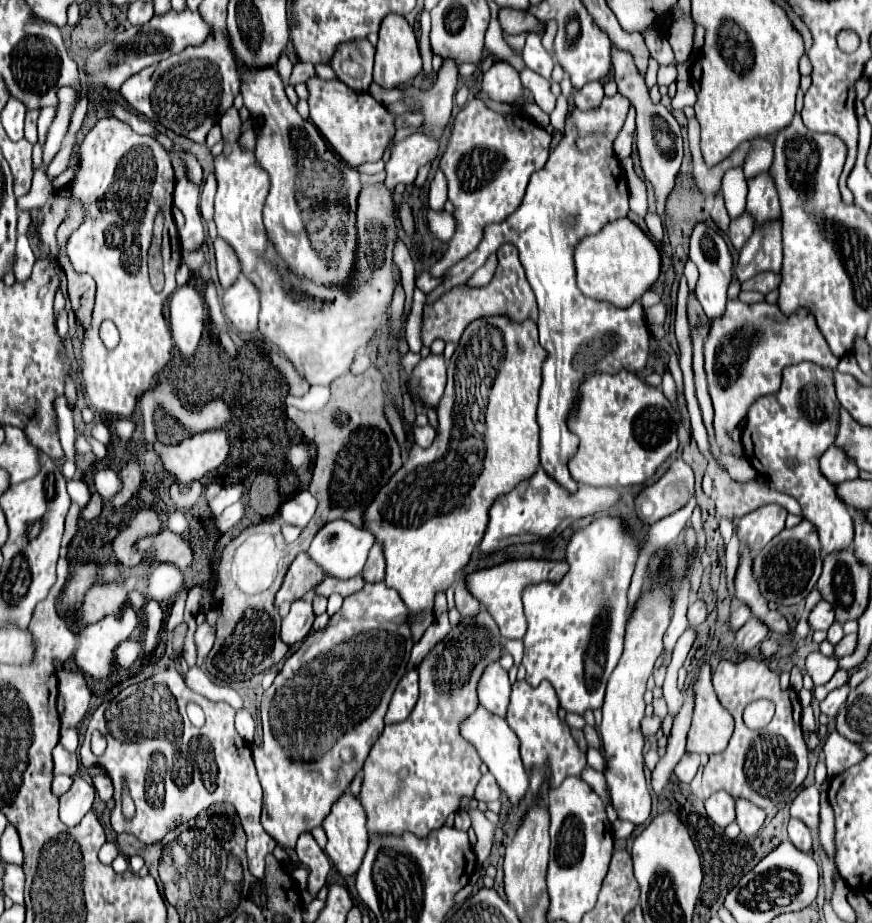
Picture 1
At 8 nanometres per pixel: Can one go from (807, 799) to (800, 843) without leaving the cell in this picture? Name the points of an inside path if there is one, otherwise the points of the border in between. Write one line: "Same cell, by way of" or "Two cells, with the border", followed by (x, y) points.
Two cells, with the border (790, 818), (800, 819), (801, 821), (803, 821), (803, 823), (805, 823), (805, 825), (807, 825), (807, 827), (811, 830), (814, 845)

